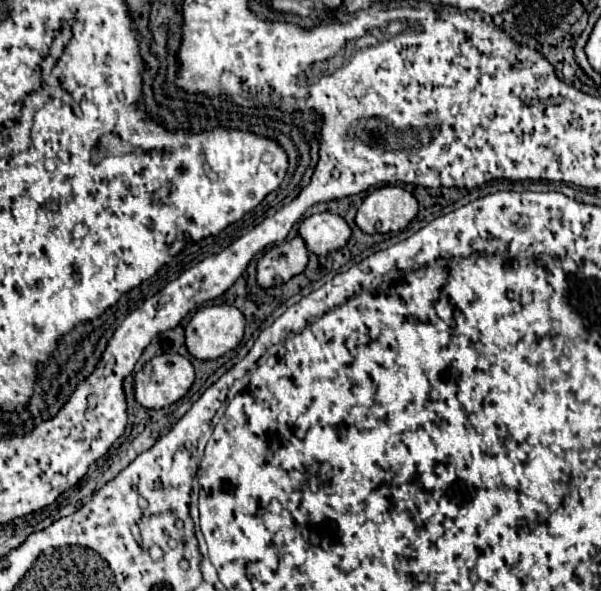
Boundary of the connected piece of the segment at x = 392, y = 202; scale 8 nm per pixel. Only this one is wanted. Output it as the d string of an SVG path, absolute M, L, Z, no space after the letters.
M383 186L371 192L357 210L355 222L365 234L403 230L417 216L417 200L397 186Z

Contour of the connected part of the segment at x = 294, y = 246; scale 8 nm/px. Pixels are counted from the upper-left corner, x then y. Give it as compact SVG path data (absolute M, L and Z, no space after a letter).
M301 236L277 244L267 250L257 262L257 284L261 288L271 288L275 284L273 276L281 276L283 282L287 282L305 270L307 260L309 252Z

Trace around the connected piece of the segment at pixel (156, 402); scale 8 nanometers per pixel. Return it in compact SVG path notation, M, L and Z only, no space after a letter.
M179 354L157 356L135 372L135 400L145 408L165 408L185 396L193 380L195 372L187 358Z

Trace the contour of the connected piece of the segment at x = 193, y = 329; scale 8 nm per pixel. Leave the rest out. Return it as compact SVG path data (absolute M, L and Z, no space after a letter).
M203 306L185 328L185 346L197 360L215 360L241 342L243 328L245 318L235 306Z

